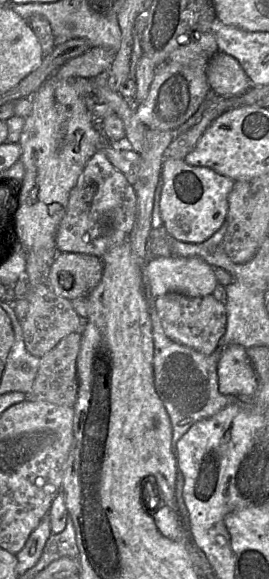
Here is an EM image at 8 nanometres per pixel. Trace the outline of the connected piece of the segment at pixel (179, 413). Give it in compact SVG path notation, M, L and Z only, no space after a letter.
M152 311L152 322L153 322L153 339L154 339L154 359L153 359L154 385L170 417L173 429L172 446L175 451L175 446L178 440L196 422L215 415L217 412L219 412L221 409L228 406L229 404L236 402L248 402L249 400L241 400L235 396L223 395L219 391L217 366L222 350L225 348L223 347L223 345L221 345L221 341L218 350L216 350L212 354L206 355L196 351L193 348L182 345L170 339L164 333L160 319L153 311Z

